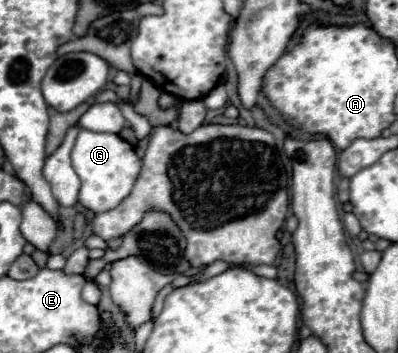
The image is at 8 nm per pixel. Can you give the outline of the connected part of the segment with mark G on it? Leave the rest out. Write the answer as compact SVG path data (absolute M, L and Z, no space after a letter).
M82 129L72 149L72 167L82 181L78 203L94 213L100 213L118 207L120 201L128 197L140 173L142 161L138 159L134 147L116 133L94 133Z

